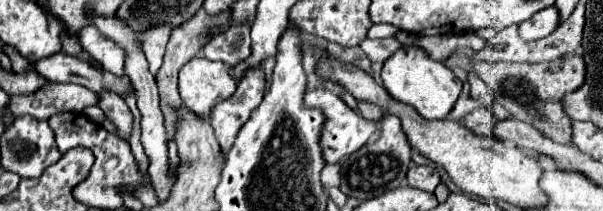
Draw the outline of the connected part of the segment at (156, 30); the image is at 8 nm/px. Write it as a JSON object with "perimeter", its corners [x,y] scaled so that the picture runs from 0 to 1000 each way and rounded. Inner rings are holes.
{"perimeter":[[[252,128],[245,147],[235,147],[235,242],[249,299],[249,346],[259,355],[262,318],[269,308],[272,232],[282,185],[285,128]]]}

